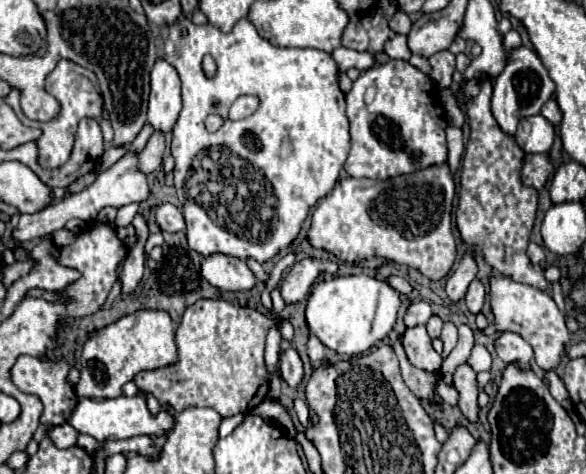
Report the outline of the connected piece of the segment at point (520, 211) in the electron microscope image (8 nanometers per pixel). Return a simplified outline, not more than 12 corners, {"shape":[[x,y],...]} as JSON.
{"shape":[[466,111],[456,225],[494,271],[550,291],[526,255],[538,191],[490,113]]}

